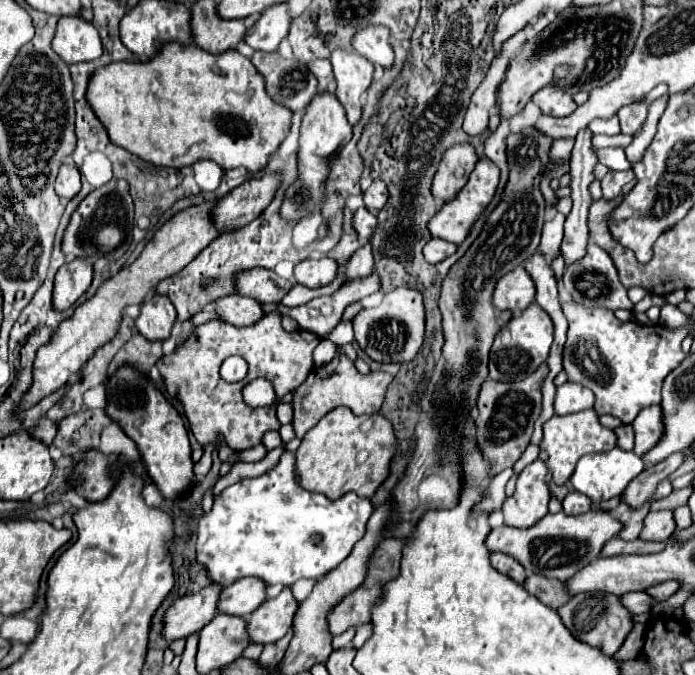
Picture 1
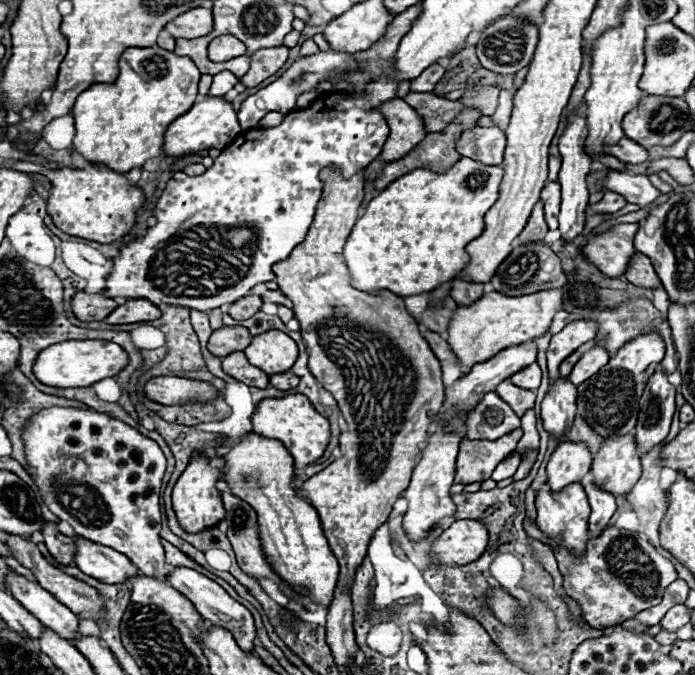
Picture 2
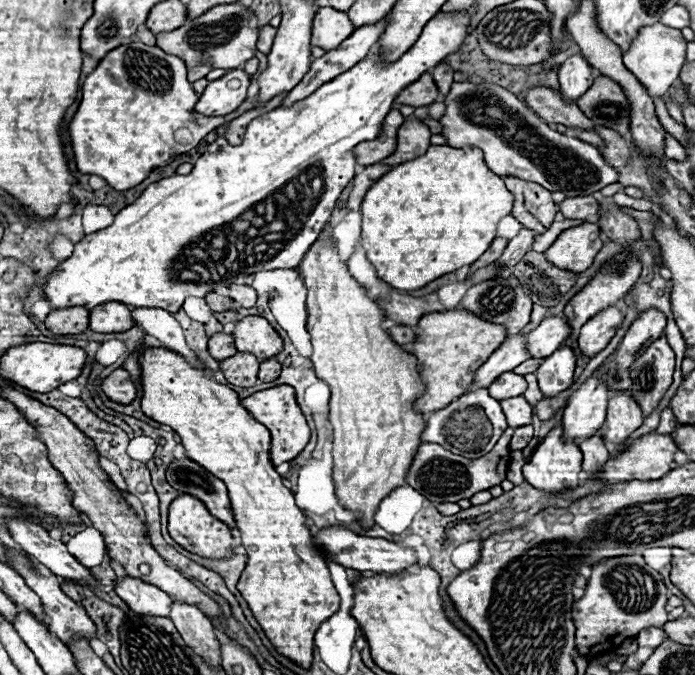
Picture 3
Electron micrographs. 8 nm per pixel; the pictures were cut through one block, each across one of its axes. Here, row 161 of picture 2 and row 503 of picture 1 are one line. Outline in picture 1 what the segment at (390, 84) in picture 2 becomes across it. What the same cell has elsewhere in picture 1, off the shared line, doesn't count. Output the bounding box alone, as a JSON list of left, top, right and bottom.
[196,452,374,586]

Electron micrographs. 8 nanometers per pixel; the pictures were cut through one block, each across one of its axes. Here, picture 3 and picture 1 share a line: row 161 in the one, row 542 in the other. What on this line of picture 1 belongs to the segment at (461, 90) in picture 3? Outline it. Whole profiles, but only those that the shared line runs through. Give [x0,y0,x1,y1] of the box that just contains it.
[486,512,622,580]

